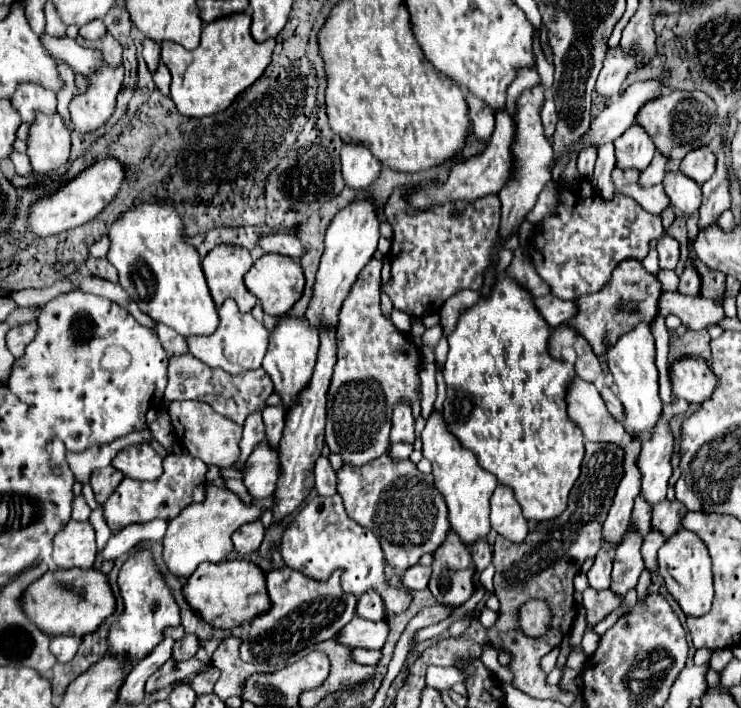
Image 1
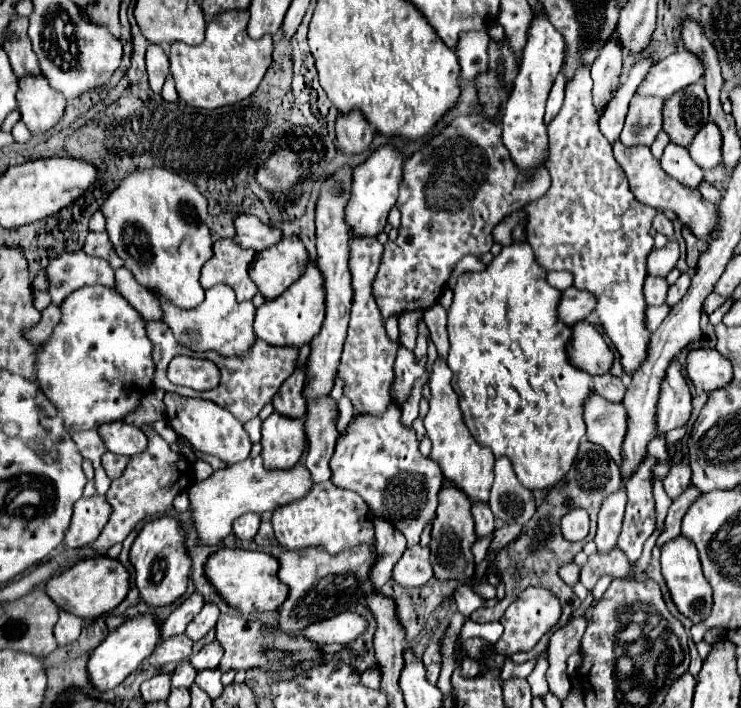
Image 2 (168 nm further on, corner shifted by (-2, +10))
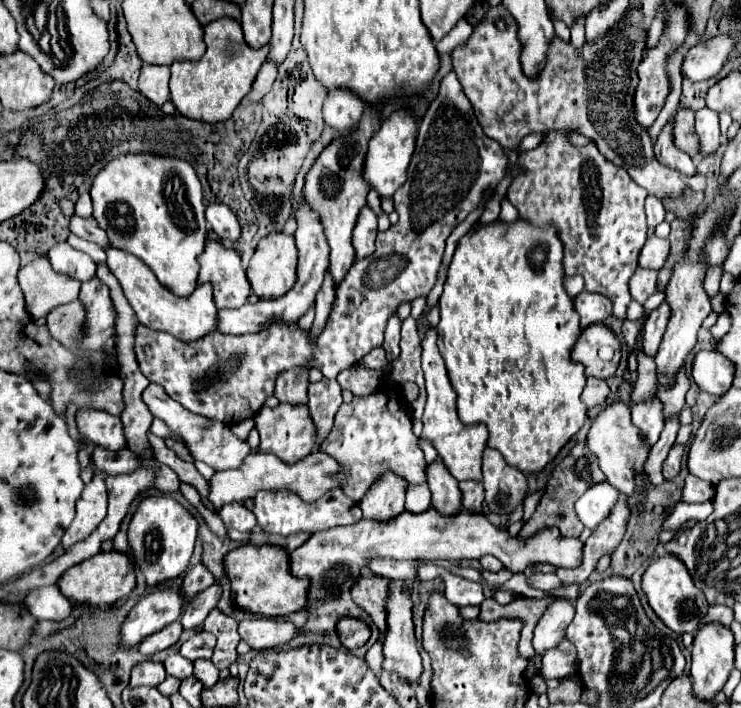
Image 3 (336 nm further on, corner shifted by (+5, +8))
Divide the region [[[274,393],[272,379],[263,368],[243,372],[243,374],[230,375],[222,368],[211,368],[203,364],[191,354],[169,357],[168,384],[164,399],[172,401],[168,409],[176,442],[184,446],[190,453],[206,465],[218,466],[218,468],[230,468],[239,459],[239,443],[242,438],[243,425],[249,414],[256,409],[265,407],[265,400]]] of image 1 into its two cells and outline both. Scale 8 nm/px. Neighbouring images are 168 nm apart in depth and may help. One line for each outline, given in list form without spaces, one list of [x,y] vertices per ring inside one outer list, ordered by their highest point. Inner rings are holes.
[[[191,354],[169,357],[168,384],[164,399],[169,401],[198,400],[209,404],[211,408],[230,418],[233,422],[244,425],[249,414],[265,407],[265,400],[274,393],[272,379],[263,368],[230,375],[222,368],[211,368]]]
[[[198,400],[172,401],[168,411],[176,442],[184,446],[190,456],[221,469],[230,468],[238,461],[243,425],[218,414],[209,404]]]

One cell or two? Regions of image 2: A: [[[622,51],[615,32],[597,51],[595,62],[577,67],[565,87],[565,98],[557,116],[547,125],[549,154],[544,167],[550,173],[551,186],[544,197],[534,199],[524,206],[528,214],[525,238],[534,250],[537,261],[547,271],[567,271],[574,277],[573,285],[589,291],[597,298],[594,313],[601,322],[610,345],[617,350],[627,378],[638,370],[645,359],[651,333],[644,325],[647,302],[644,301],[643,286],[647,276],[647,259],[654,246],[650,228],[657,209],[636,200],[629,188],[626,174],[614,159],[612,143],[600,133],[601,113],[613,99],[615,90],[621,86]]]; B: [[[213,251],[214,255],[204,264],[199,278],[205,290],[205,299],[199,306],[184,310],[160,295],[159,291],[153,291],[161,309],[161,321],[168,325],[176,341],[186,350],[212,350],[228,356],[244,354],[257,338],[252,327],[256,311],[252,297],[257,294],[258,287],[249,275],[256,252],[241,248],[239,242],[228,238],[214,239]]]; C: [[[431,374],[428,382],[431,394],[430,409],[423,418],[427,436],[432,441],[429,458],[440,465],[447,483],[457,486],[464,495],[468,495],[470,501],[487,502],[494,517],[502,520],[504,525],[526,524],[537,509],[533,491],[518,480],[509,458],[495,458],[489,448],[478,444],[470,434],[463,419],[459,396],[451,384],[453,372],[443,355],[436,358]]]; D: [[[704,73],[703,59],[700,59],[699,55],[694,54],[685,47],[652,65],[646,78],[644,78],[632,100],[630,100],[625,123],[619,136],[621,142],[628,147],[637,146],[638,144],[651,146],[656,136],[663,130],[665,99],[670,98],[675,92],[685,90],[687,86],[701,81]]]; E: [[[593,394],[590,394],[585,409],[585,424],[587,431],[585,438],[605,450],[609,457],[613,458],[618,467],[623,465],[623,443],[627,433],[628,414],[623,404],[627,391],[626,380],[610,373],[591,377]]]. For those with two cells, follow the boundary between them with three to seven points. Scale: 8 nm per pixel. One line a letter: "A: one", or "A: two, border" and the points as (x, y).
A: two, border (591, 65), (592, 101), (600, 113)
B: two, border (205, 291), (212, 285), (223, 283), (231, 289), (238, 301), (251, 301)
C: two, border (496, 458), (493, 463), (494, 477), (489, 489), (487, 503)
D: two, border (636, 93), (650, 94), (664, 99)
E: two, border (593, 393), (597, 393), (610, 401), (622, 403)

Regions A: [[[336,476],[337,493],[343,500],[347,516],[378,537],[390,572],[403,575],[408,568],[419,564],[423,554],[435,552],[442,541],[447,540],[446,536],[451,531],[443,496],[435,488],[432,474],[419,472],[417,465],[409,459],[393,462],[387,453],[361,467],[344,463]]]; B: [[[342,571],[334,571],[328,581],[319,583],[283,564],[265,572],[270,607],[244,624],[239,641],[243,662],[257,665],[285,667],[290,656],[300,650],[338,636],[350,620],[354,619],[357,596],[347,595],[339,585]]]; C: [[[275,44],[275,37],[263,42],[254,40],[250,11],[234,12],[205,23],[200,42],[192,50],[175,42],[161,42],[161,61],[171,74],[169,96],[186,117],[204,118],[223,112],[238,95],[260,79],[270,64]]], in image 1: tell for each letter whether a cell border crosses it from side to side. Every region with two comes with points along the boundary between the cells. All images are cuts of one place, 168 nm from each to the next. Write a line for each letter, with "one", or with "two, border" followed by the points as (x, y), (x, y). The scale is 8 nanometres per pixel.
A: one
B: one
C: one

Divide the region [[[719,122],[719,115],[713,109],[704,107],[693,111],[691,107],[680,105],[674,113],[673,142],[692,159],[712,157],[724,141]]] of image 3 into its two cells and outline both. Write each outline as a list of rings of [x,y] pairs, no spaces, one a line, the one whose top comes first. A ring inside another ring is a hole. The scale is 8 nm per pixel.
[[[680,105],[674,113],[672,124],[673,142],[677,148],[686,152],[692,159],[699,156],[698,137],[695,131],[695,114],[691,107]]]
[[[704,107],[696,110],[695,131],[698,137],[699,156],[712,157],[722,146],[719,115],[713,109]]]

